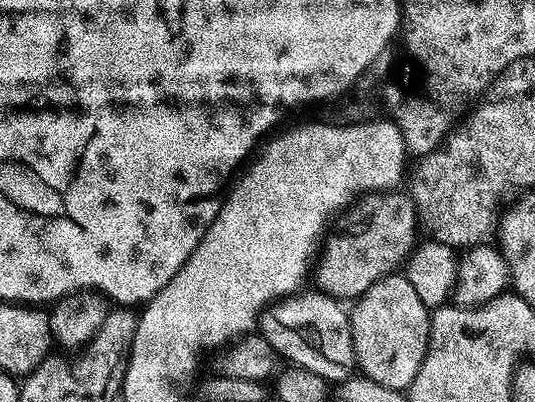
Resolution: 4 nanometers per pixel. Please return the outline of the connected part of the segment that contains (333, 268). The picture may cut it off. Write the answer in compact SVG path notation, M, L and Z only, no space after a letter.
M400 189L370 192L352 210L354 220L361 225L361 231L358 234L330 233L324 239L315 262L316 289L338 300L356 300L367 292L367 288L371 288L371 284L394 273L413 253L419 235L415 204L408 193Z

